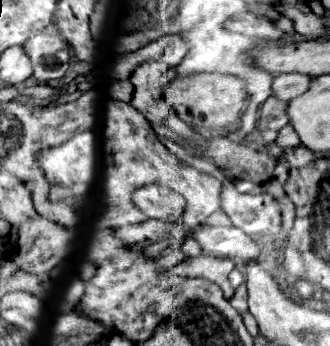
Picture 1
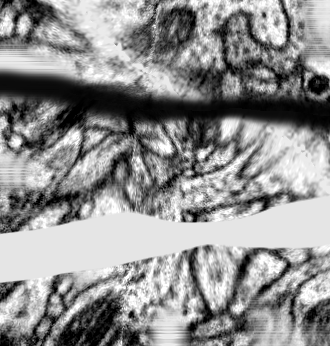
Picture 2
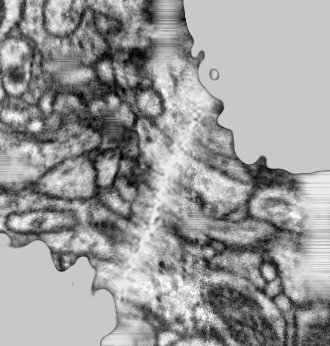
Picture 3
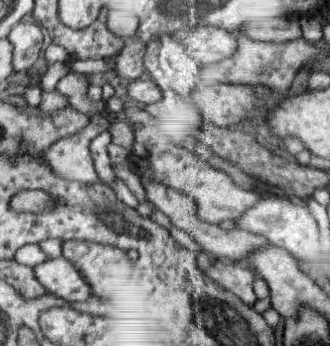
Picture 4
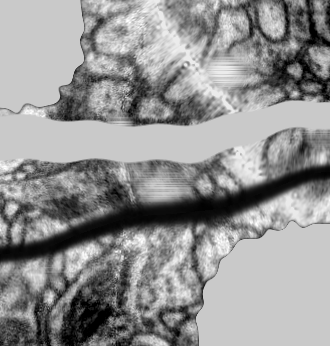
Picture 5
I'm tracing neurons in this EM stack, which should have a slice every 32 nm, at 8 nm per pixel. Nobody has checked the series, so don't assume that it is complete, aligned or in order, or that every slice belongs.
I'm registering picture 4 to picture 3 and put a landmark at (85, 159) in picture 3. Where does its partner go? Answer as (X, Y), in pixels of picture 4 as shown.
(76, 139)

